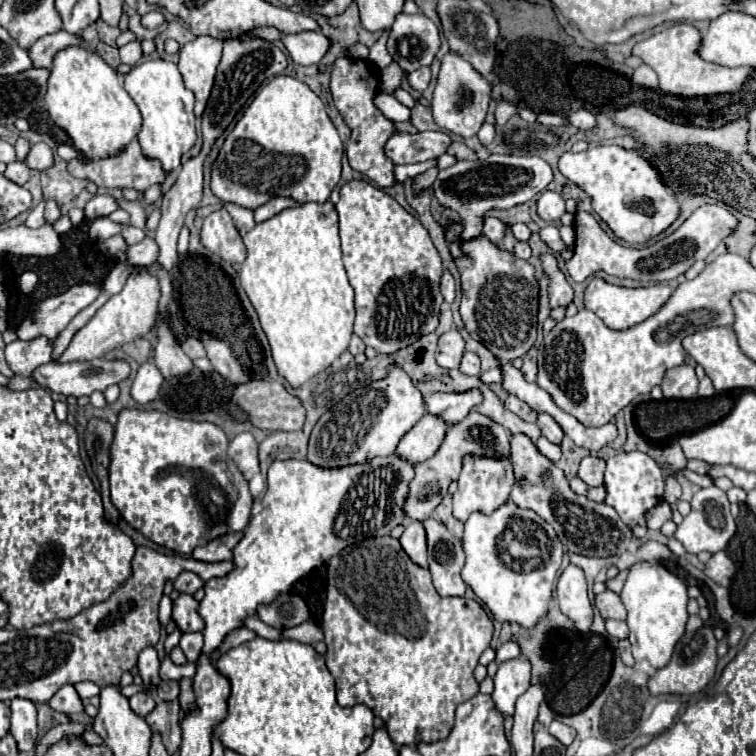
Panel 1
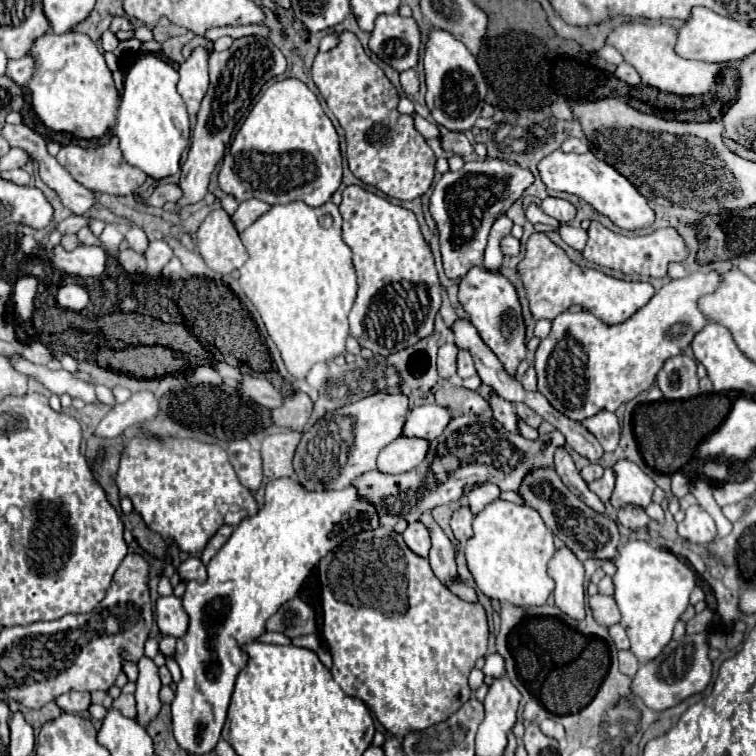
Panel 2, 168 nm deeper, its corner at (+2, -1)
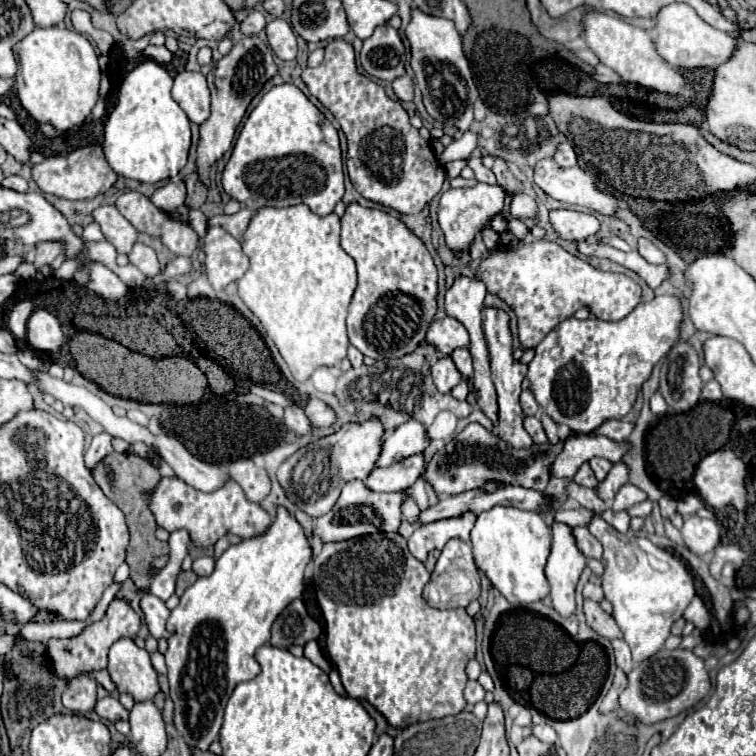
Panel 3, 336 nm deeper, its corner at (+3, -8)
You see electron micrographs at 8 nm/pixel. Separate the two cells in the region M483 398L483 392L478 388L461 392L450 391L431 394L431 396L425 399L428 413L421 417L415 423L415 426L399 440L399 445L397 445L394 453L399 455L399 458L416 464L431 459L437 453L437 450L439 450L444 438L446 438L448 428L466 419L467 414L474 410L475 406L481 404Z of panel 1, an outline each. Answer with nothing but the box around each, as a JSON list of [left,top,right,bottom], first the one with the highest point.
[[425,388,483,426],[396,413,449,463]]

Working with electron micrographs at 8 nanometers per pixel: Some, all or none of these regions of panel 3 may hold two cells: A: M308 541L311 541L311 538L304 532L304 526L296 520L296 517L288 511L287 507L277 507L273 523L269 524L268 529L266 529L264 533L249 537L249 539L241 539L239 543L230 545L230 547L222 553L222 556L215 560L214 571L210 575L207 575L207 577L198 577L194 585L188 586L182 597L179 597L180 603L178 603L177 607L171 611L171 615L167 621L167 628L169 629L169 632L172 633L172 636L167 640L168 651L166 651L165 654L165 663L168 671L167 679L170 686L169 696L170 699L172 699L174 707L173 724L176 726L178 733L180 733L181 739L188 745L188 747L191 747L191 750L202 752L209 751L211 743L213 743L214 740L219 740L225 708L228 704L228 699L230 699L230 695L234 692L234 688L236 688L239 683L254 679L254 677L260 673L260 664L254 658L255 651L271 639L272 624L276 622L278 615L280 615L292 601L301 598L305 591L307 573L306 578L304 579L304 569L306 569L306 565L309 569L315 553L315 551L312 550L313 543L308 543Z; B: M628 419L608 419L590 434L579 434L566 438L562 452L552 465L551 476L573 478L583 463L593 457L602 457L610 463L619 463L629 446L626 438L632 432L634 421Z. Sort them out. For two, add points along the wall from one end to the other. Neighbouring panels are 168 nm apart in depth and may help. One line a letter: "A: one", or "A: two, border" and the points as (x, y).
A: one
B: two, border (589, 434), (601, 434), (614, 441), (624, 441)

